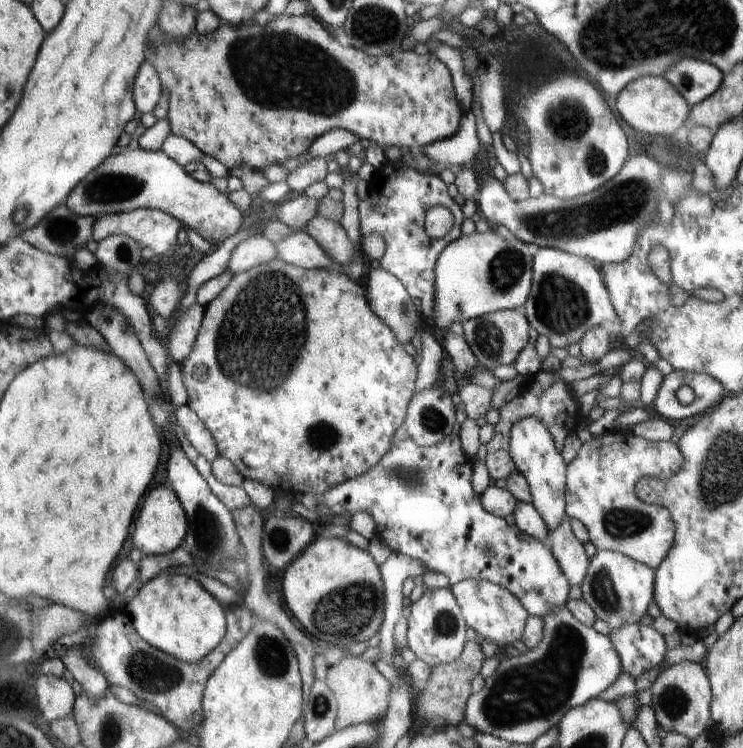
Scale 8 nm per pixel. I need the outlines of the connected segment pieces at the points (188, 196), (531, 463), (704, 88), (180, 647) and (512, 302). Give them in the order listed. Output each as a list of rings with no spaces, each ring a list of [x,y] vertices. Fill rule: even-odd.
[[[124,149],[119,155],[110,155],[106,160],[95,168],[90,174],[86,175],[86,178],[83,178],[70,192],[70,196],[68,196],[68,200],[66,200],[67,207],[81,217],[104,217],[105,215],[113,215],[118,213],[127,213],[130,211],[135,211],[138,209],[158,209],[164,212],[167,212],[168,215],[174,216],[177,218],[182,225],[189,226],[192,230],[196,230],[202,238],[205,238],[207,241],[211,243],[221,244],[225,238],[232,236],[241,230],[247,223],[248,216],[243,218],[243,213],[225,194],[222,194],[211,182],[203,183],[194,180],[194,177],[188,174],[183,166],[180,166],[177,162],[174,162],[169,156],[164,154],[162,149],[158,151],[145,151],[144,149]]]
[[[526,417],[511,426],[509,434],[509,455],[518,472],[528,481],[532,495],[531,503],[542,517],[547,536],[563,521],[565,512],[565,490],[567,485],[567,463],[555,446],[550,431],[536,417]]]
[[[683,58],[662,74],[692,108],[706,100],[722,84],[723,72],[702,59]]]
[[[162,571],[139,588],[124,610],[142,640],[187,663],[200,662],[226,634],[227,622],[221,604],[196,578],[183,574]]]
[[[495,228],[483,234],[477,232],[470,236],[462,236],[451,242],[437,258],[434,265],[434,312],[431,316],[432,324],[438,330],[451,330],[456,323],[463,325],[466,321],[496,311],[514,310],[524,306],[531,294],[532,263],[535,247],[518,240],[514,235],[503,238]]]

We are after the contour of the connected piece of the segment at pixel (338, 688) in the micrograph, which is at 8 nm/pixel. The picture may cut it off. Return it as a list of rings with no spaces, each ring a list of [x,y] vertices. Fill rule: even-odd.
[[[346,655],[328,669],[325,683],[337,700],[335,732],[362,723],[375,723],[383,717],[389,705],[389,680],[374,663],[362,660],[360,655]]]

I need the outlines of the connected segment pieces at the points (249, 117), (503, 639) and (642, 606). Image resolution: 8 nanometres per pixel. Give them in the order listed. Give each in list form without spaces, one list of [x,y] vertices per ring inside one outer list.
[[[280,15],[272,17],[265,26],[256,23],[234,26],[230,23],[222,22],[221,25],[210,34],[201,35],[196,30],[189,37],[171,37],[165,33],[159,24],[152,28],[150,38],[150,48],[146,50],[146,60],[152,62],[161,80],[163,94],[167,93],[168,118],[171,132],[176,136],[183,136],[194,146],[197,146],[206,156],[219,160],[229,172],[237,168],[249,168],[253,171],[262,171],[269,166],[278,165],[288,158],[298,158],[304,154],[309,145],[321,137],[326,131],[334,129],[344,129],[351,132],[360,139],[377,142],[383,148],[390,146],[400,146],[402,150],[420,151],[426,145],[443,138],[454,138],[454,134],[459,125],[459,120],[464,114],[457,98],[451,72],[448,67],[430,52],[419,55],[412,51],[400,51],[398,53],[384,54],[379,57],[366,55],[361,50],[353,46],[344,47],[340,41],[328,32],[323,24],[314,19],[314,16],[288,16]]]
[[[464,579],[452,583],[449,589],[460,605],[468,628],[473,628],[478,632],[481,639],[488,638],[488,640],[496,642],[499,649],[496,655],[500,656],[500,661],[504,657],[508,657],[505,648],[512,643],[521,641],[529,617],[527,610],[518,602],[518,599],[509,590],[487,580]]]
[[[597,550],[589,559],[588,572],[581,584],[583,599],[598,619],[608,622],[611,630],[623,624],[640,622],[654,601],[655,570],[618,551]]]

